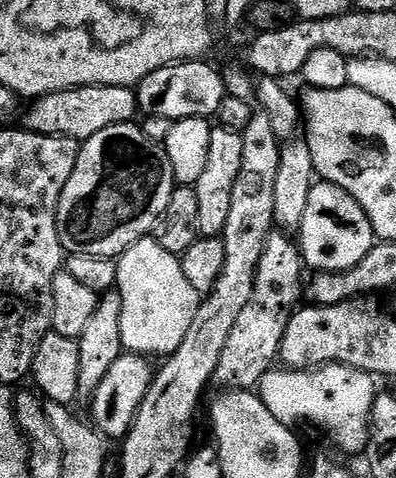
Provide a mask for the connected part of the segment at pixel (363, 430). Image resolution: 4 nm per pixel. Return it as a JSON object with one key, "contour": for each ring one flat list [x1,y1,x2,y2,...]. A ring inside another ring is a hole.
{"contour":[[330,365,314,370,288,370,286,368,272,368,257,387,257,393,264,404,277,416,277,420,291,424,294,418,303,422,312,422,319,430,327,433,327,438,339,450,347,454,362,455,367,449,367,441,371,435,371,410,375,406,377,389,376,379,357,368]]}

